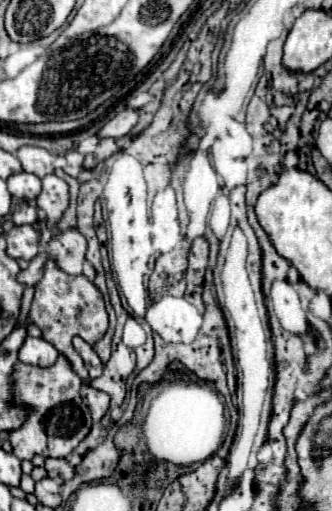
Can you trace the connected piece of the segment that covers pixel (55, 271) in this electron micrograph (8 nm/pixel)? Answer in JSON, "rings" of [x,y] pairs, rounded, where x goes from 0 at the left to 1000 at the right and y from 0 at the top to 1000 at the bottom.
{"rings":[[[157,507],[139,511],[133,542],[108,554],[102,566],[108,566],[108,573],[96,585],[90,613],[84,613],[84,628],[120,640],[127,659],[145,671],[157,671],[181,691],[193,691],[205,699],[205,706],[217,706],[217,718],[247,738],[247,746],[265,750],[271,746],[265,726],[253,722],[241,695],[217,679],[217,659],[241,656],[253,663],[283,663],[283,659],[307,659],[319,652],[325,613],[319,613],[319,597],[313,597],[301,566],[259,538],[217,542],[217,538],[193,534]]]}

